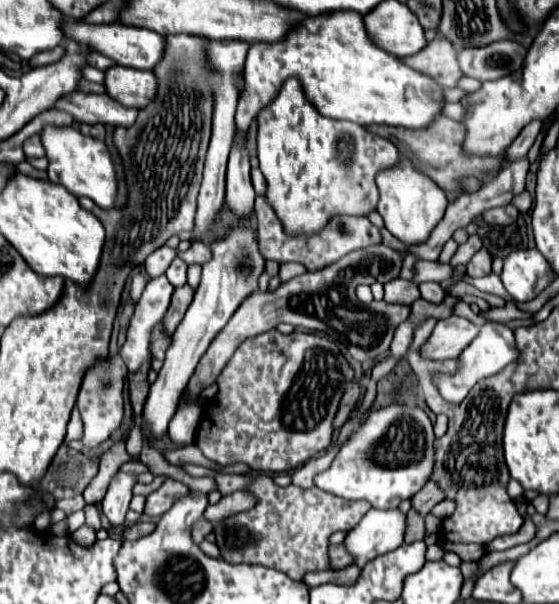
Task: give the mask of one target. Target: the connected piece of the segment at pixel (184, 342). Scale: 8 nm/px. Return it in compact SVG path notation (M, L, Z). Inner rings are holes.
M248 223L234 225L234 229L226 233L226 239L210 243L210 249L212 259L202 265L202 281L194 295L194 301L188 307L176 333L172 335L170 349L166 349L164 365L158 371L158 379L150 385L150 393L144 405L144 423L152 437L160 437L162 433L166 433L166 427L176 411L176 403L186 389L188 379L192 377L202 353L208 349L216 333L234 315L244 297L258 289L258 277L264 273L264 259L260 255L258 241L254 239L254 231Z

